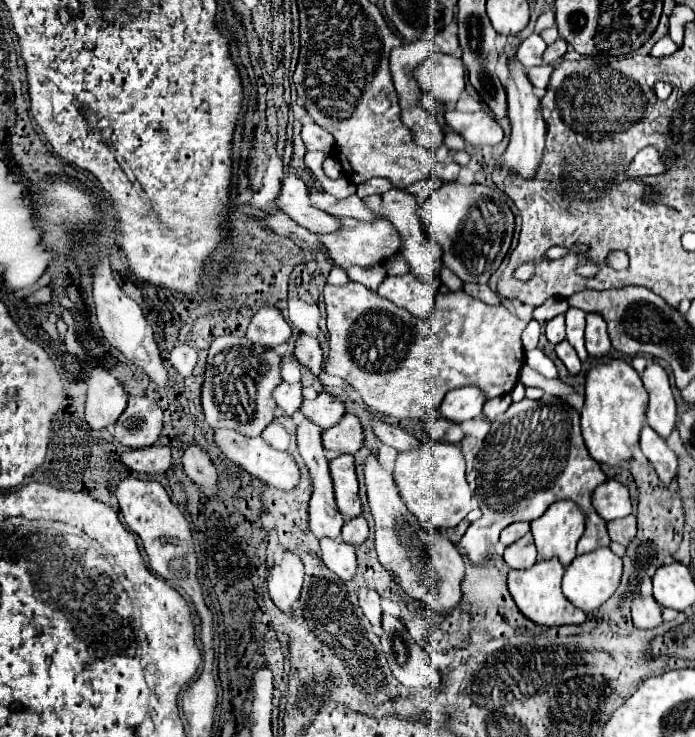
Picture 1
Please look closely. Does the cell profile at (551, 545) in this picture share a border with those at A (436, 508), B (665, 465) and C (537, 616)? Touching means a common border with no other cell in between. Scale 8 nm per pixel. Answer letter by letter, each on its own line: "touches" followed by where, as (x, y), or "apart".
A: apart
B: apart
C: touches (553, 557)

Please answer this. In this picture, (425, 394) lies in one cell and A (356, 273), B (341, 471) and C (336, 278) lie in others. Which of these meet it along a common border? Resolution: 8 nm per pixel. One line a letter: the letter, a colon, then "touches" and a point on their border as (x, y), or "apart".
A: touches (363, 285)
B: apart
C: touches (337, 285)

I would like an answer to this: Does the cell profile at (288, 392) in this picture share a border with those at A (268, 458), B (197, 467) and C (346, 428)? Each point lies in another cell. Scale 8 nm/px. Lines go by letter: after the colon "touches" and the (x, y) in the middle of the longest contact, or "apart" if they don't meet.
A: apart
B: apart
C: apart

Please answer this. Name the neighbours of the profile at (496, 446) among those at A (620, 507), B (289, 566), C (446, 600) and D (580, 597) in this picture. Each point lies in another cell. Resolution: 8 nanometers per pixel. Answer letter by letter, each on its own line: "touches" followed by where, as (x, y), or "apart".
A: touches (593, 504)
B: apart
C: touches (460, 551)
D: touches (593, 550)

